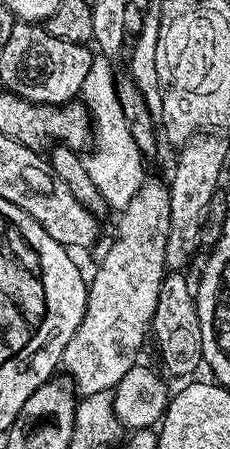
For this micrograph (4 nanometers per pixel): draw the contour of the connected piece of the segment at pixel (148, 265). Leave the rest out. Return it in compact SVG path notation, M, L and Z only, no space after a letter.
M152 178L145 179L138 194L130 198L130 202L119 216L120 237L109 246L108 253L101 258L100 269L90 276L86 314L78 330L74 330L74 338L70 338L64 351L63 371L68 371L73 384L71 387L81 397L99 392L112 392L116 384L122 382L126 370L133 368L141 359L140 347L143 346L144 339L149 339L154 310L158 306L160 284L166 275L164 251L170 230L170 194L167 187Z

